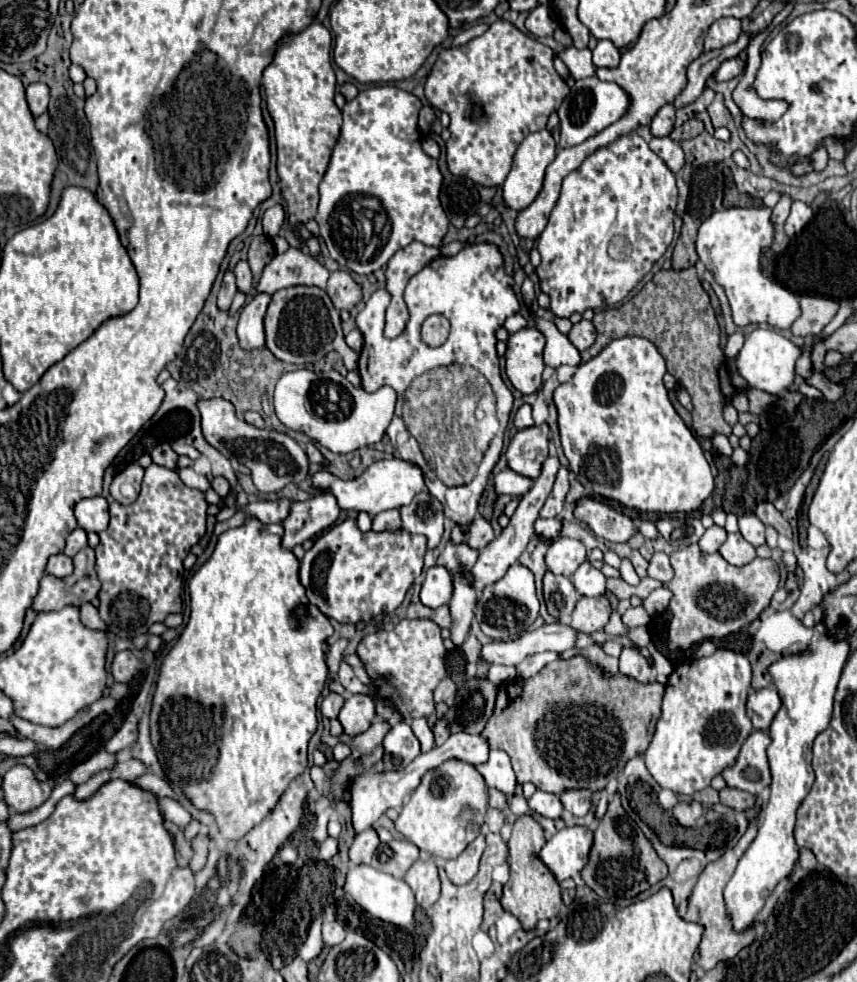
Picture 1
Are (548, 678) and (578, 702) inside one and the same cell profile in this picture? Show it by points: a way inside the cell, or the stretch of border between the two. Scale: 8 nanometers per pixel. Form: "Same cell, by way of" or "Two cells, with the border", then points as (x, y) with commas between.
Same cell, by way of (564, 693)

